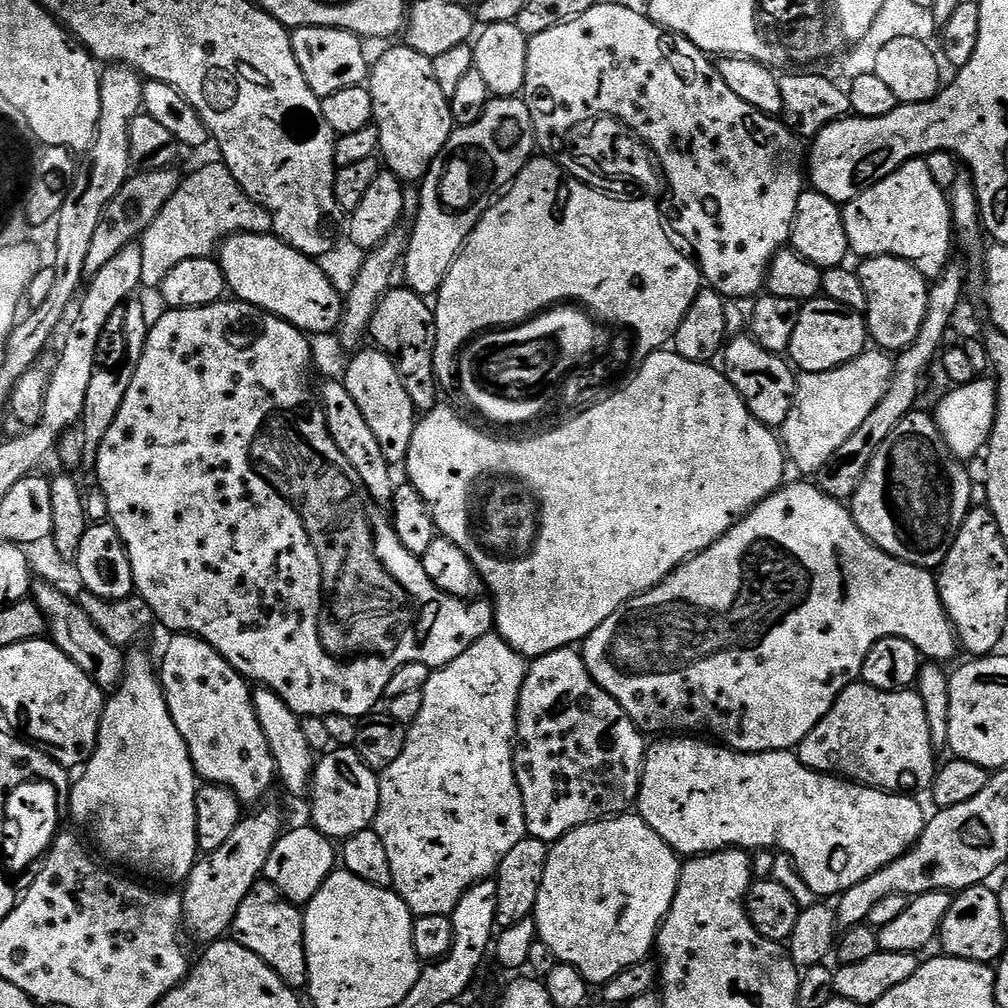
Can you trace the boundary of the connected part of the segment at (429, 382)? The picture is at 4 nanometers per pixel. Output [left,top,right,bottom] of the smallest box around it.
[368,286,437,414]

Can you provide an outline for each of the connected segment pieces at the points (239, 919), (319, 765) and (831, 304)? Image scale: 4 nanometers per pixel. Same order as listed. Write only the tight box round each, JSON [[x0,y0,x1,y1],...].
[[230,882,308,990],[311,747,379,842],[787,298,869,373]]

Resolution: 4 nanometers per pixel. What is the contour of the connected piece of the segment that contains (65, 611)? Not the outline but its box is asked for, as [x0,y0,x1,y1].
[30,583,126,690]

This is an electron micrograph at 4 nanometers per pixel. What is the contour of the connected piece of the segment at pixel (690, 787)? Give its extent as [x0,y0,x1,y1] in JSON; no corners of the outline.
[635,738,926,898]

